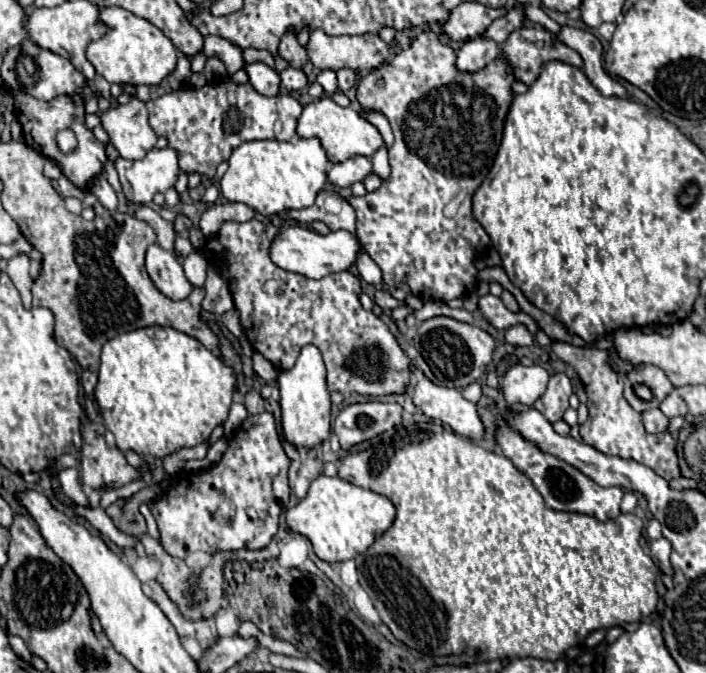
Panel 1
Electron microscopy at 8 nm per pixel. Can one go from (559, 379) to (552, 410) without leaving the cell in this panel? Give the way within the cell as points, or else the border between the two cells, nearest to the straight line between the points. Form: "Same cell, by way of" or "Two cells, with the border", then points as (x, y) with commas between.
Same cell, by way of (553, 393)

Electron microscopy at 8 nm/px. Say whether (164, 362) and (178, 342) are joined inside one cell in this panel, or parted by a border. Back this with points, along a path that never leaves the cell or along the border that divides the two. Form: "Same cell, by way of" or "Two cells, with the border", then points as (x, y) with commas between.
Same cell, by way of (175, 356)

